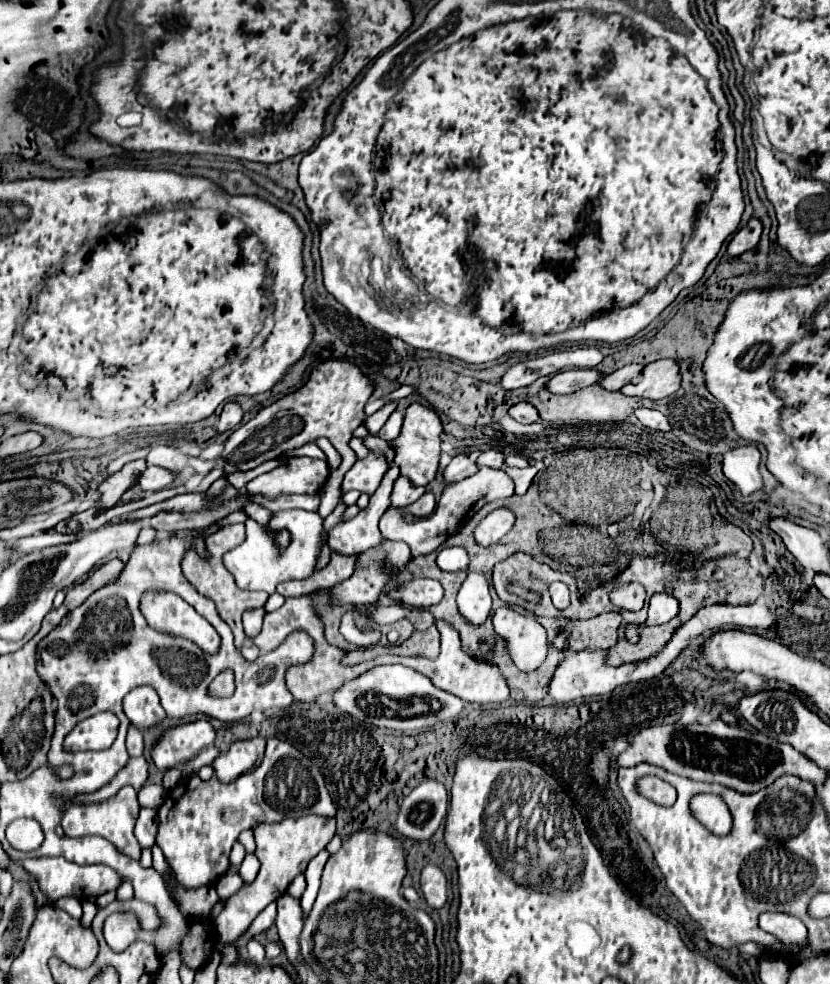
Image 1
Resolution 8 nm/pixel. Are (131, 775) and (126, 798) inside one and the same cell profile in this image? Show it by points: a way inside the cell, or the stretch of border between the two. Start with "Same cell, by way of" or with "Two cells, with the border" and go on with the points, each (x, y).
Two cells, with the border (72, 803), (100, 803), (102, 800), (107, 800), (108, 798), (115, 796), (120, 791), (120, 788), (123, 788), (125, 785), (133, 786), (137, 791)

